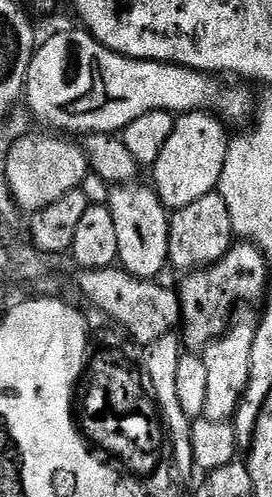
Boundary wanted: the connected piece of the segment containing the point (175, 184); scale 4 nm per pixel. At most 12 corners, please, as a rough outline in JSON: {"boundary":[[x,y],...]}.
{"boundary":[[201,109],[178,115],[150,167],[168,211],[216,193],[229,133]]}

